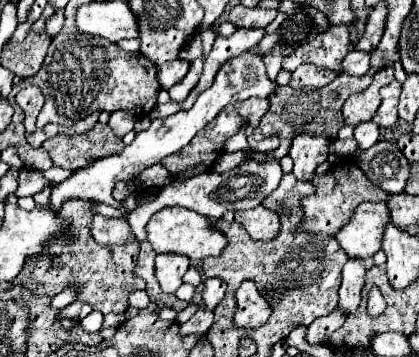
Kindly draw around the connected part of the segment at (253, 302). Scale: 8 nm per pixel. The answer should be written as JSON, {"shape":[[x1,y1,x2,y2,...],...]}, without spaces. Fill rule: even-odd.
{"shape":[[245,280,239,286,235,298,237,298,237,310,233,316,233,322,237,328,253,330,263,326,269,320,271,316,269,302,261,296,255,280]]}

